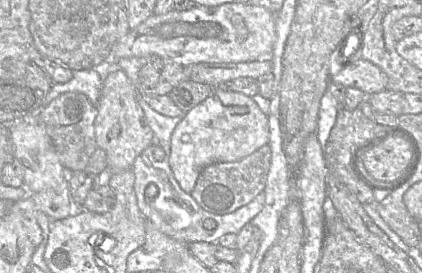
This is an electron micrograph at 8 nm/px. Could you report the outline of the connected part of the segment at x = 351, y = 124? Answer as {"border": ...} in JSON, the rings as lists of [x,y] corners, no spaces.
{"border":[[[360,107],[352,111],[343,108],[338,111],[336,123],[330,132],[326,147],[324,148],[324,156],[329,171],[337,171],[349,190],[362,204],[369,204],[375,201],[374,192],[372,188],[365,185],[353,173],[350,166],[352,152],[361,144],[388,130],[388,128],[388,126],[381,125],[367,118]]]}

